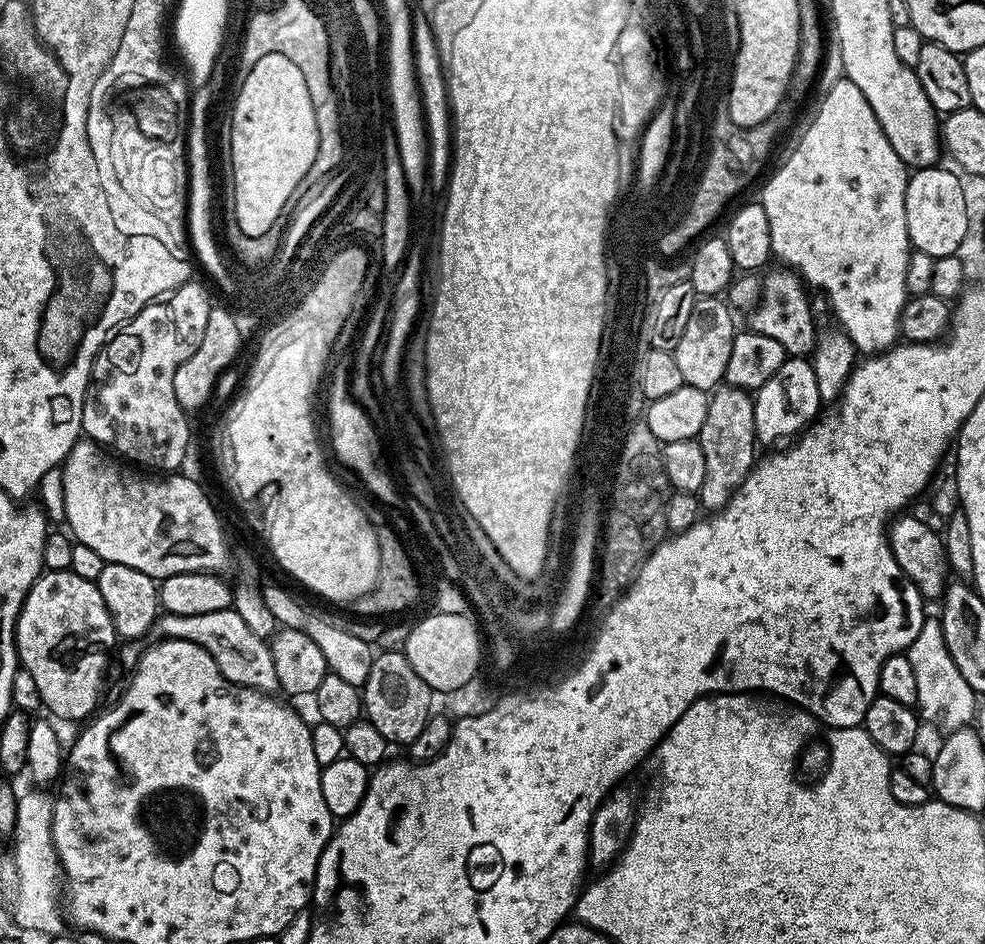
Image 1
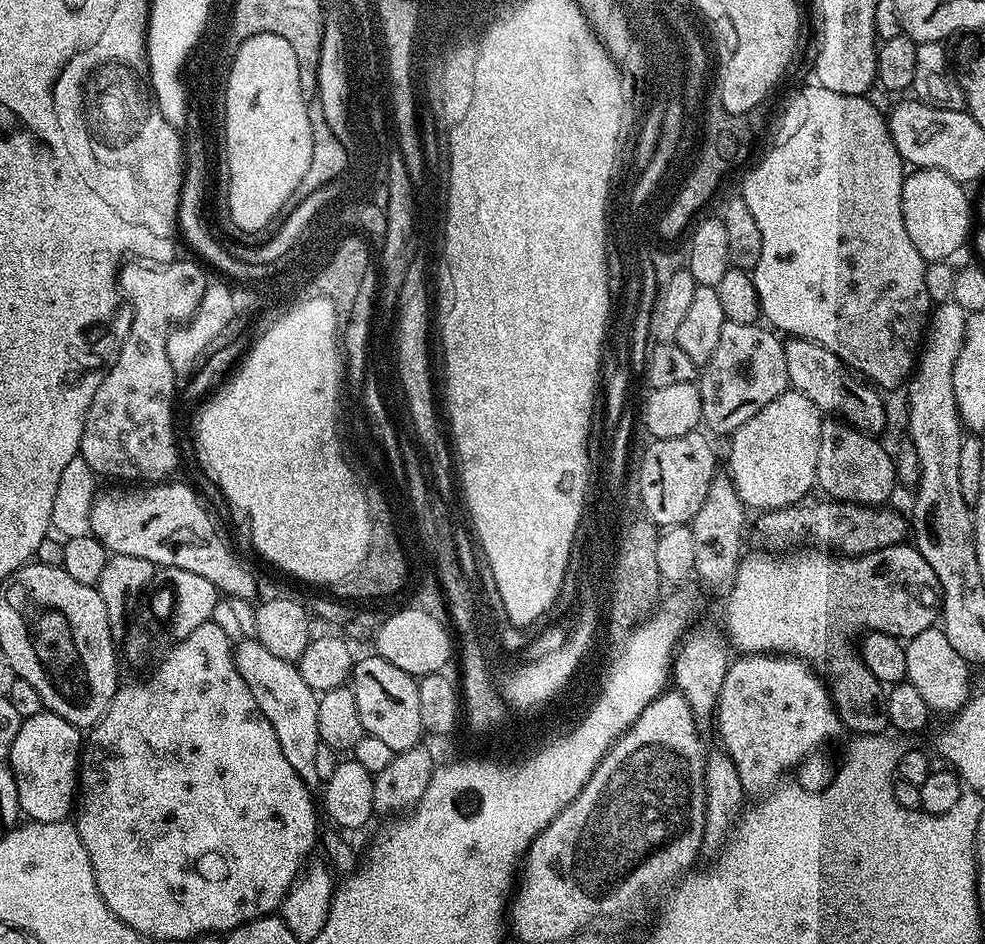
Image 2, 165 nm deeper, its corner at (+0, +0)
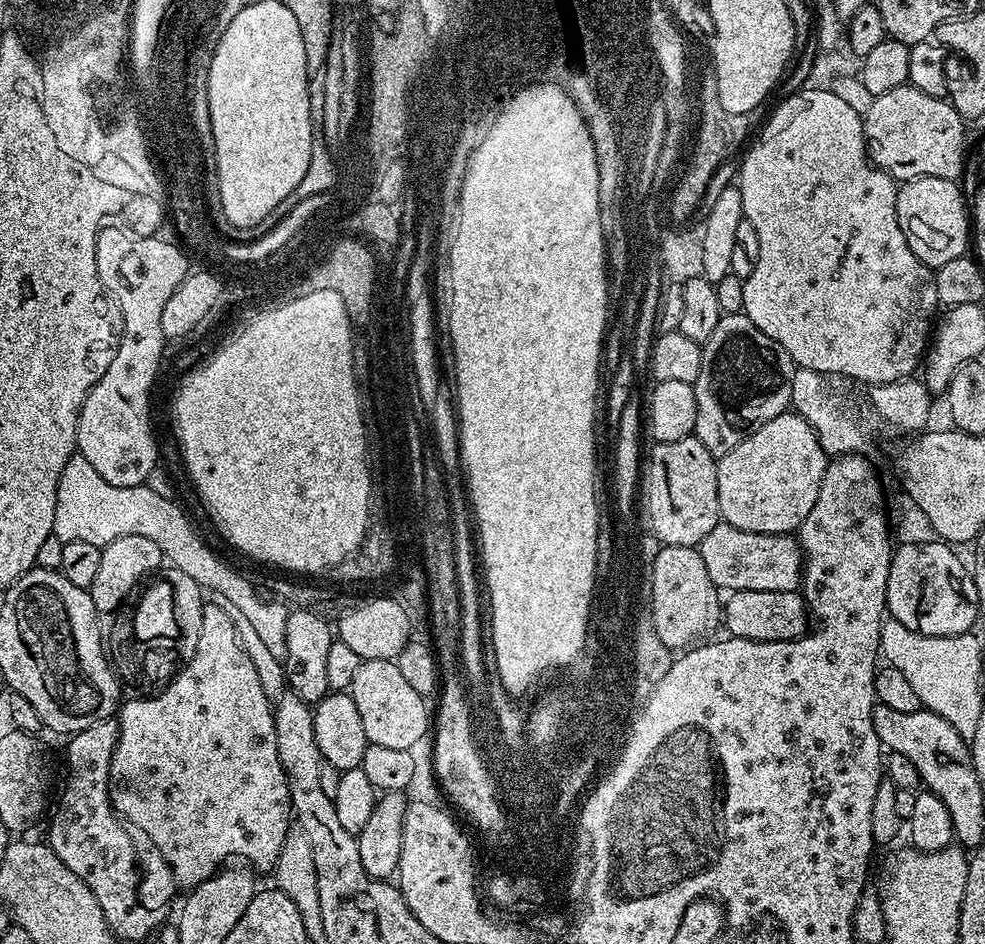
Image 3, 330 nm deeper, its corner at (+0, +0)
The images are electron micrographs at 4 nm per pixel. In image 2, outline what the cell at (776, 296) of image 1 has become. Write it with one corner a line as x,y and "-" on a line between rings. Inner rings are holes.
785,339
784,353
789,385
795,391
806,394
806,398
810,398
814,406
818,406
821,414
831,414
860,432
880,434
884,428
884,400
880,397
883,395
871,383
854,374
830,350
809,340

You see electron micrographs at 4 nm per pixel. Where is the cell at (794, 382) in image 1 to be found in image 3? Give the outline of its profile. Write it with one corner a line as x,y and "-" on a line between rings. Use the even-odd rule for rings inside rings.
789,410
770,418
766,426
738,442
730,454
719,457
716,473
721,521
754,534
795,533
818,502
818,486
822,486
829,459
804,416

